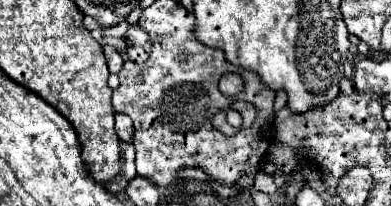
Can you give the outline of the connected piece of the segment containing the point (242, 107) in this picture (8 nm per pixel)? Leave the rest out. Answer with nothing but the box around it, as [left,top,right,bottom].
[231,101,255,129]

